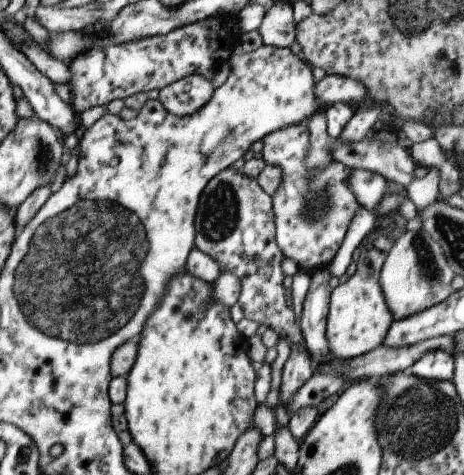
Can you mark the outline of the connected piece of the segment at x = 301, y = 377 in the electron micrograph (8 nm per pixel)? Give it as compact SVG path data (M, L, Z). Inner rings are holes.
M299 340L281 369L281 386L279 388L279 396L281 396L281 404L283 408L287 408L287 400L291 398L291 394L305 384L307 380L314 374L311 368L311 360L307 348L303 340Z

